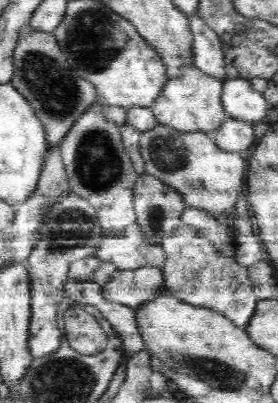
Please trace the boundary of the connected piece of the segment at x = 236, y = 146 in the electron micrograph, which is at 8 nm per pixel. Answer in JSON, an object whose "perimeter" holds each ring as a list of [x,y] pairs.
{"perimeter":[[[230,118],[218,130],[212,131],[210,135],[222,151],[239,154],[240,151],[246,151],[254,145],[254,127],[252,125],[253,123]]]}

